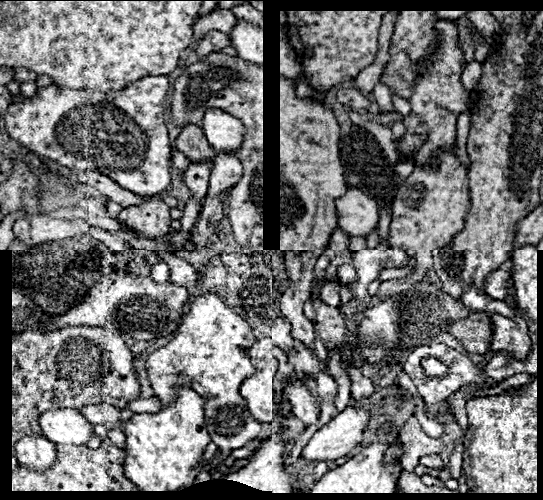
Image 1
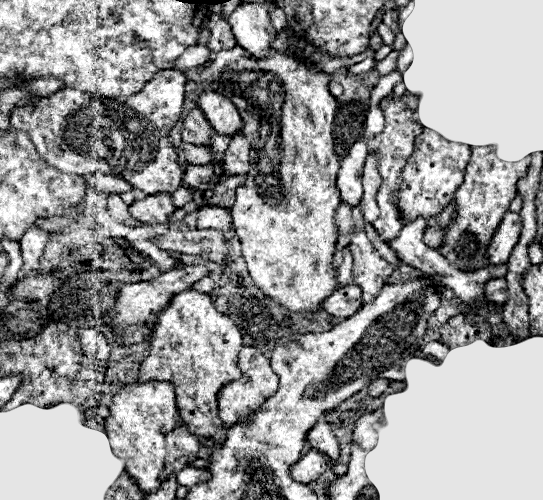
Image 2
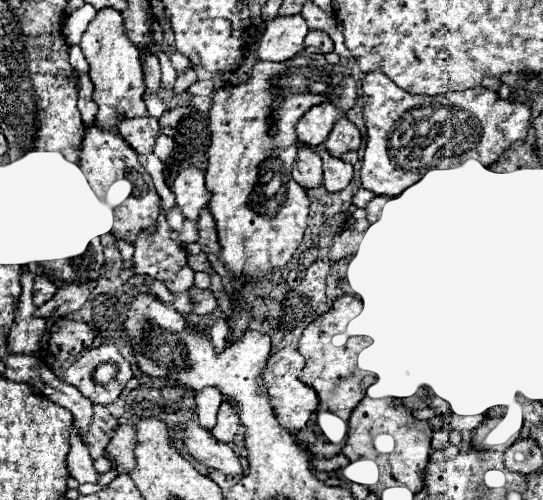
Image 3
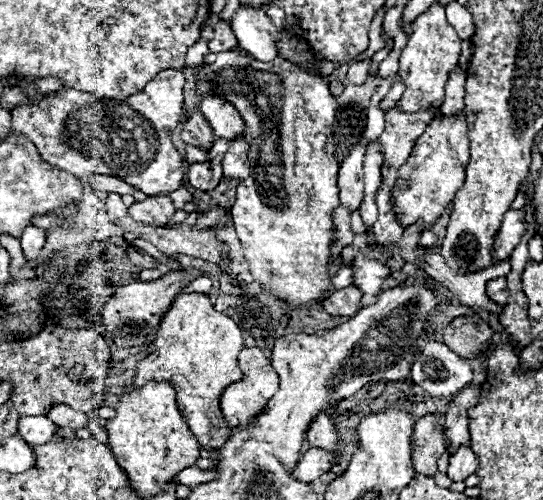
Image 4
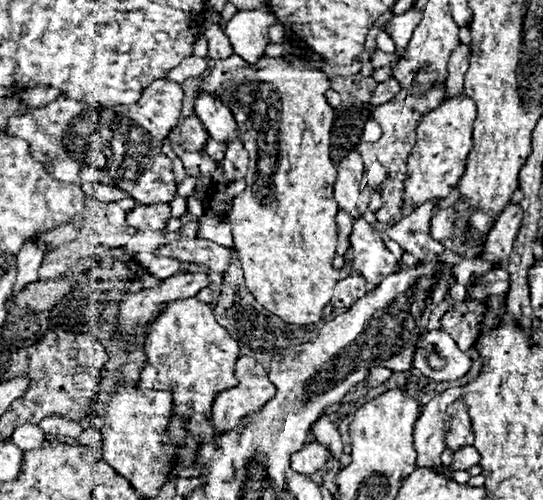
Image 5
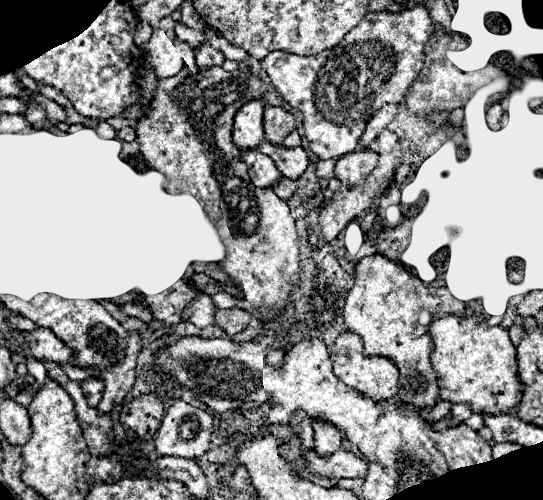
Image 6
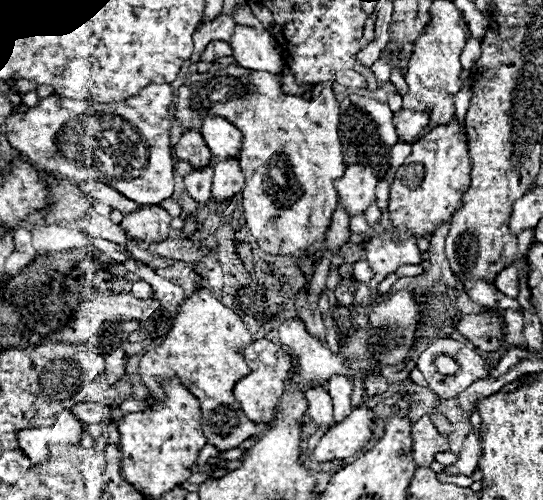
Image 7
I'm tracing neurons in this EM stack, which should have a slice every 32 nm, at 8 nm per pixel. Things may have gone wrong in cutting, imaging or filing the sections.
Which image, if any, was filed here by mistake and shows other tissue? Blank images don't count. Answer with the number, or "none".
none

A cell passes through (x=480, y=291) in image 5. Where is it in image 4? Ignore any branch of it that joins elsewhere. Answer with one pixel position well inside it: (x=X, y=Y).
(x=497, y=289)

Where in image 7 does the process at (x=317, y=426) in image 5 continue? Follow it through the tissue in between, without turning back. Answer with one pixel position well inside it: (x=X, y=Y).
(x=320, y=405)

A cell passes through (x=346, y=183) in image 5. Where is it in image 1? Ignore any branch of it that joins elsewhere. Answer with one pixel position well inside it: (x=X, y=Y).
(x=357, y=213)

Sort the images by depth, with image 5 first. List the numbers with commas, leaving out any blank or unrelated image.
5, 2, 4, 6, 3, 7, 1

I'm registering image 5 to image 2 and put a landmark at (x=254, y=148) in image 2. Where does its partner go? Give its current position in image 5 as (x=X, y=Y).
(x=252, y=158)

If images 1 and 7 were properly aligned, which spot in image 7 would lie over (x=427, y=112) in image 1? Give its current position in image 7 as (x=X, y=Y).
(x=426, y=92)

